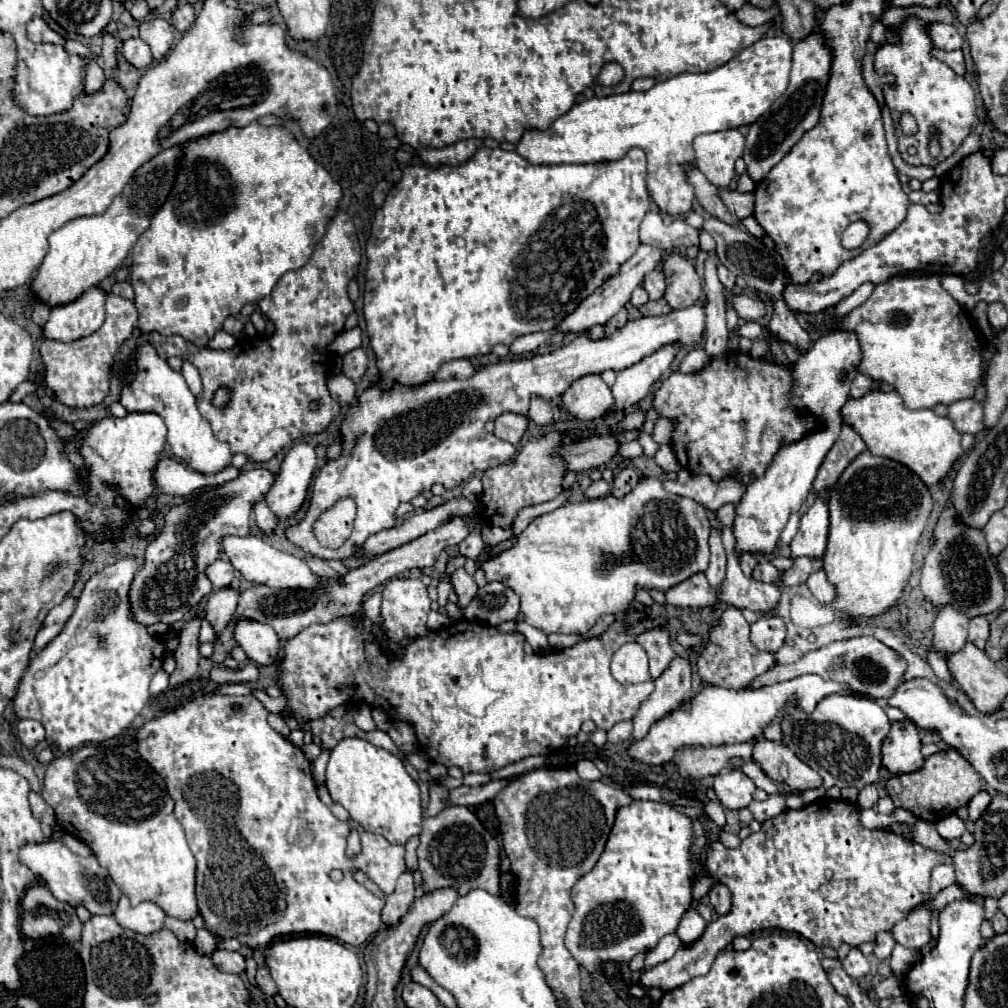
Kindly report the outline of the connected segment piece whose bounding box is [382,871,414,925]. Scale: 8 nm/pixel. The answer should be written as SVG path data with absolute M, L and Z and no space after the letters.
M406 871L396 885L396 891L386 897L386 905L382 909L382 923L384 925L394 925L400 921L400 917L408 911L408 907L414 901L414 881L412 873Z

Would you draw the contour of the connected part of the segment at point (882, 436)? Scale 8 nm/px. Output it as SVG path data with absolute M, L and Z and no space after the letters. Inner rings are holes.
M868 391L858 399L850 397L840 413L844 423L862 437L872 455L900 461L918 473L928 487L936 485L962 455L960 433L948 417L938 417L932 409L910 411L896 391Z

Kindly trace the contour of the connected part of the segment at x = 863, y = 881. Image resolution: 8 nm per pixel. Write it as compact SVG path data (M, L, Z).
M822 797L822 799L818 799L818 801L814 801L814 803L806 805L806 807L802 807L802 809L798 809L798 811L786 809L786 811L780 813L778 817L774 817L774 819L770 819L770 821L764 821L764 823L762 823L762 829L760 829L758 833L752 833L750 837L746 837L746 839L740 843L740 847L736 847L736 849L728 849L728 847L724 847L720 841L714 841L714 843L708 845L708 849L706 849L706 861L704 861L704 865L702 865L702 875L698 873L692 895L694 895L696 899L700 899L702 895L706 895L706 887L710 889L714 883L722 883L722 885L726 885L726 887L730 889L730 893L732 893L732 901L734 901L734 903L732 903L732 909L730 909L730 913L718 917L714 923L708 923L708 929L704 929L704 933L700 935L700 941L694 941L692 945L682 945L682 947L674 953L672 959L664 961L664 963L660 963L660 965L656 965L656 967L652 967L650 971L644 971L642 977L640 977L640 983L642 983L644 987L658 987L658 989L662 989L662 991L672 991L672 989L684 985L684 983L686 983L688 979L692 979L692 977L706 975L708 969L710 969L710 965L712 965L712 961L716 959L716 955L718 955L722 949L726 949L726 947L734 941L734 937L740 937L740 935L742 935L742 937L748 937L748 935L752 935L752 933L756 933L756 931L762 931L762 929L792 931L792 933L798 933L798 935L806 937L806 939L812 941L816 947L828 945L828 947L832 947L832 949L838 949L842 943L848 943L848 945L852 945L852 947L858 947L860 943L866 943L866 941L874 943L878 931L890 931L890 929L894 927L894 923L898 923L900 919L904 919L914 907L918 907L920 903L924 903L924 901L928 899L928 893L930 893L930 873L932 873L932 869L934 869L936 865L944 863L944 859L946 859L944 853L938 853L938 851L934 851L934 849L928 849L928 847L924 847L924 845L920 845L920 843L916 843L916 841L912 841L912 839L906 839L906 837L902 837L902 835L890 831L890 829L866 829L866 827L862 827L860 821L858 821L858 807L852 805L852 803L848 803L848 801L842 801L842 799L828 799L828 797Z

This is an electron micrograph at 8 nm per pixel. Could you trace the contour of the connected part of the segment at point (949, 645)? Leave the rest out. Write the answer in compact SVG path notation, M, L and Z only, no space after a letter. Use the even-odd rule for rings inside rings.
M952 605L940 609L934 621L934 651L942 657L958 653L966 645L968 621L970 619L964 613L956 611Z

